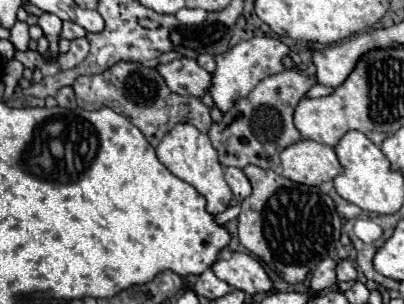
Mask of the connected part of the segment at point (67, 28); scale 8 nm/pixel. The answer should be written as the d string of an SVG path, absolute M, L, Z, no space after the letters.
M64 22L64 24L62 24L60 38L72 40L72 38L84 38L84 36L86 36L86 30L84 30L82 26L78 26L76 22Z

